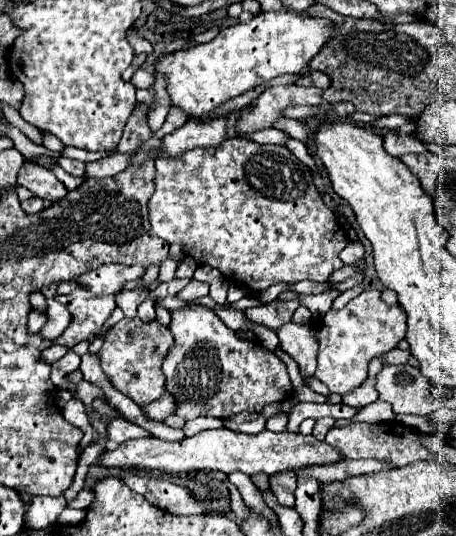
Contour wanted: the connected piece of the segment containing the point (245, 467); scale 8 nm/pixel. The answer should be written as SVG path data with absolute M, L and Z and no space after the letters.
M225 427L217 431L203 431L195 437L187 437L177 443L161 441L157 437L147 439L131 439L121 443L117 449L107 451L103 455L105 467L145 467L145 469L159 469L163 473L185 473L185 471L223 471L233 473L241 471L247 475L253 473L279 473L287 469L299 469L299 467L311 467L311 465L333 465L343 461L345 457L331 445L325 445L317 441L313 435L301 435L301 433L273 433L273 431L261 431L259 435L245 435L235 433Z

